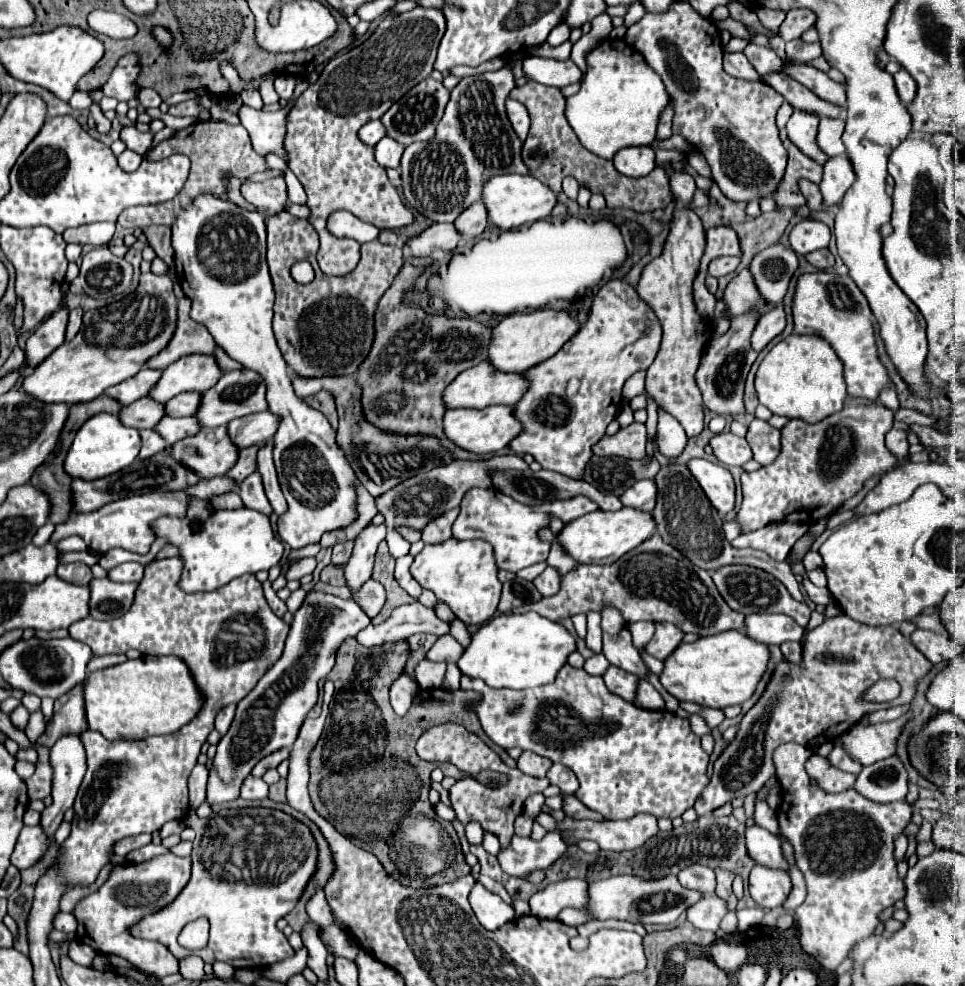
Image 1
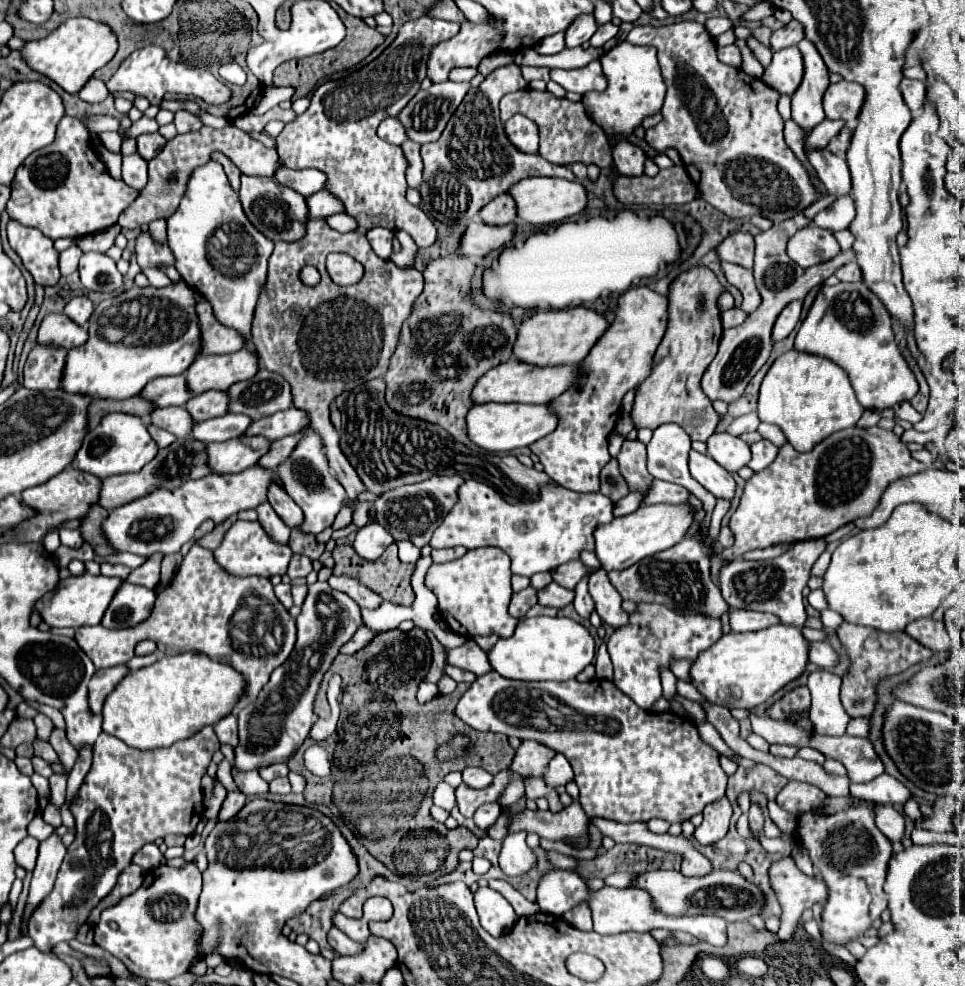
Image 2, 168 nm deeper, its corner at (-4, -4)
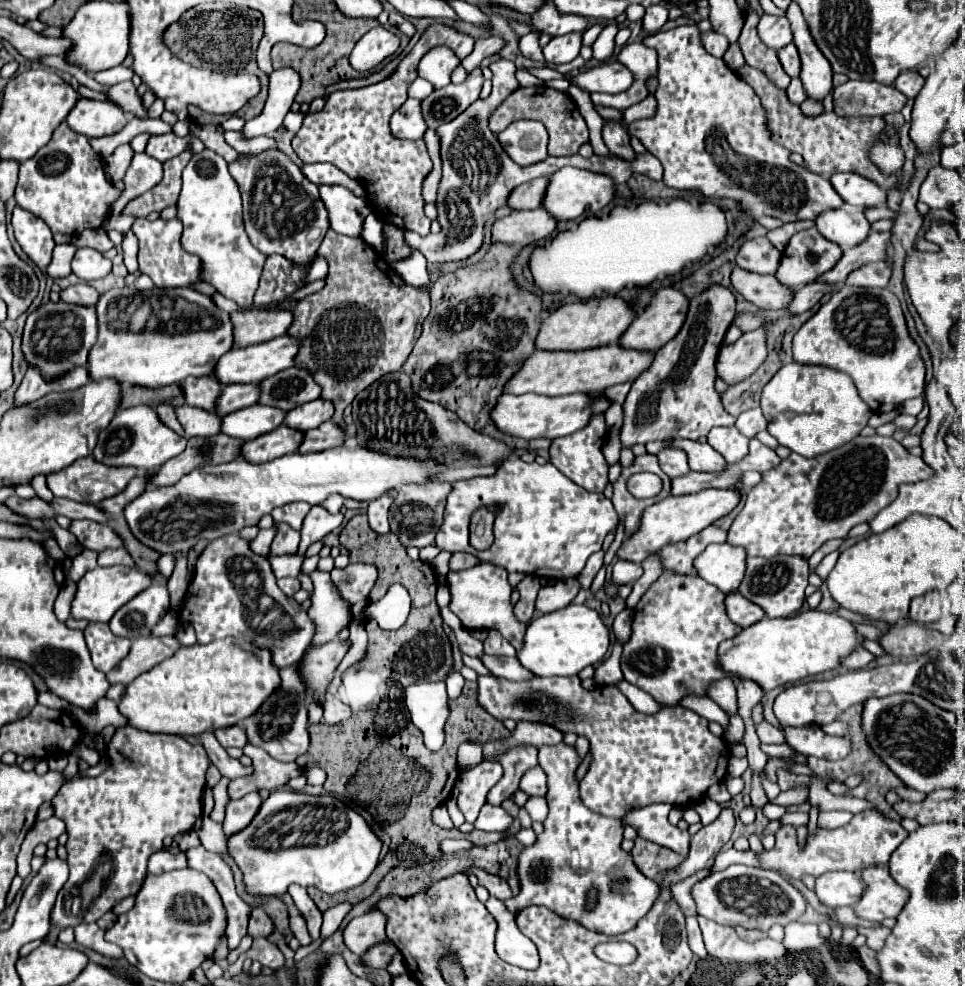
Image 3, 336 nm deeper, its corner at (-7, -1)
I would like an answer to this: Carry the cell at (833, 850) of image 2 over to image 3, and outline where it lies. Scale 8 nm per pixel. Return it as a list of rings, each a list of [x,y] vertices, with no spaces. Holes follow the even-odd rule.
[[[864,866],[856,872],[864,882],[864,894],[854,904],[854,914],[862,920],[882,922],[884,918],[896,918],[906,902],[906,890],[898,888],[890,880],[888,866]]]

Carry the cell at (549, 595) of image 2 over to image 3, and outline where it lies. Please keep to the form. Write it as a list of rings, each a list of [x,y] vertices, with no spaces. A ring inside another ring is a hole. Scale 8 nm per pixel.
[[[576,578],[558,580],[556,584],[550,584],[550,586],[540,588],[538,598],[536,598],[536,608],[542,614],[556,612],[556,610],[568,606],[574,600],[574,596],[578,594],[578,590],[580,590],[580,584],[578,584]]]

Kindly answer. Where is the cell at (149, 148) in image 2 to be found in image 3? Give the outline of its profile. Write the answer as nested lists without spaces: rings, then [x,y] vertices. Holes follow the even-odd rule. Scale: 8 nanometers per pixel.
[[[160,134],[160,136],[150,136],[148,146],[146,146],[146,154],[166,162],[172,156],[178,156],[178,152],[182,152],[186,146],[192,146],[196,152],[200,152],[204,146],[198,138],[194,136],[186,136],[186,138],[178,138],[176,134]]]

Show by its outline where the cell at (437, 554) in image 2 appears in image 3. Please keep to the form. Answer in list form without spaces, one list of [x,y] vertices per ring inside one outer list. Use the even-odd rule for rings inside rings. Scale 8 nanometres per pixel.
[[[454,552],[450,558],[450,570],[462,570],[462,568],[470,568],[478,564],[476,556],[470,556],[466,552]]]

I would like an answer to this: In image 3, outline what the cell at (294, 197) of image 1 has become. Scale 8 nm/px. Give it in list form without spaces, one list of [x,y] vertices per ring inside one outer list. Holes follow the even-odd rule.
[[[320,186],[320,198],[328,210],[332,230],[346,236],[360,236],[362,222],[370,214],[366,198],[354,196],[342,186]]]

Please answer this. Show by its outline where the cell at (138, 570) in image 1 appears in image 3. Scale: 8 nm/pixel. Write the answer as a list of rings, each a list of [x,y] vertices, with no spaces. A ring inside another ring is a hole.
[[[124,548],[104,550],[98,554],[98,566],[134,566],[134,560]]]

